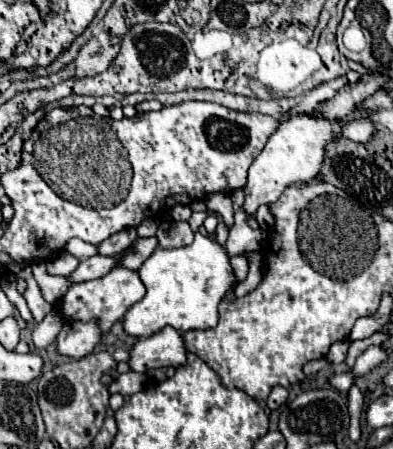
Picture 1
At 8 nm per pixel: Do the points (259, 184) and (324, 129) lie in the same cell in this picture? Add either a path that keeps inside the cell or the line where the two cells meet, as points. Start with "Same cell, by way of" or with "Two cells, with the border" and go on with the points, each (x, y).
Same cell, by way of (294, 157)

